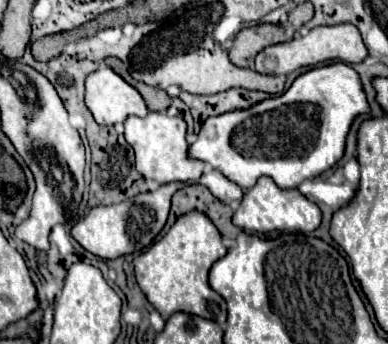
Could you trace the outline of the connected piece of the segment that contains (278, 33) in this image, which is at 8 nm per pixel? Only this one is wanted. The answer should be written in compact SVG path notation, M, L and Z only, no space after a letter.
M256 24L236 34L230 48L230 62L242 68L252 68L252 60L270 44L284 42L284 30L278 24Z

